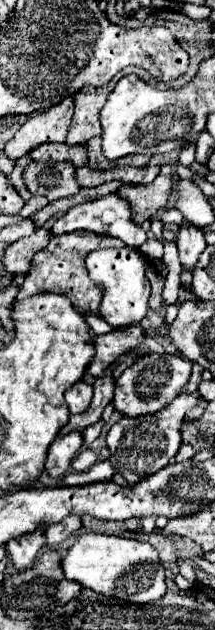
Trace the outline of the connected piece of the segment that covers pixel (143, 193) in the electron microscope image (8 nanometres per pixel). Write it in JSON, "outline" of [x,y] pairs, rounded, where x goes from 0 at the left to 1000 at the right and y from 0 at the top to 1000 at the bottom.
{"outline":[[[758,260],[740,279],[702,292],[572,292],[544,308],[600,317],[628,356],[665,356],[767,333],[795,311],[795,289],[795,260]]]}

